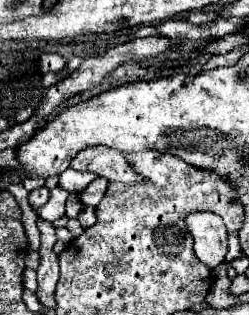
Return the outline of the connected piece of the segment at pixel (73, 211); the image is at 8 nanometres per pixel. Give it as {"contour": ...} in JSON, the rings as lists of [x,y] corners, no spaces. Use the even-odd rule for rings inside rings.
{"contour":[[[70,194],[67,199],[65,214],[68,218],[75,219],[77,218],[82,207],[83,205],[79,196],[77,194]]]}

